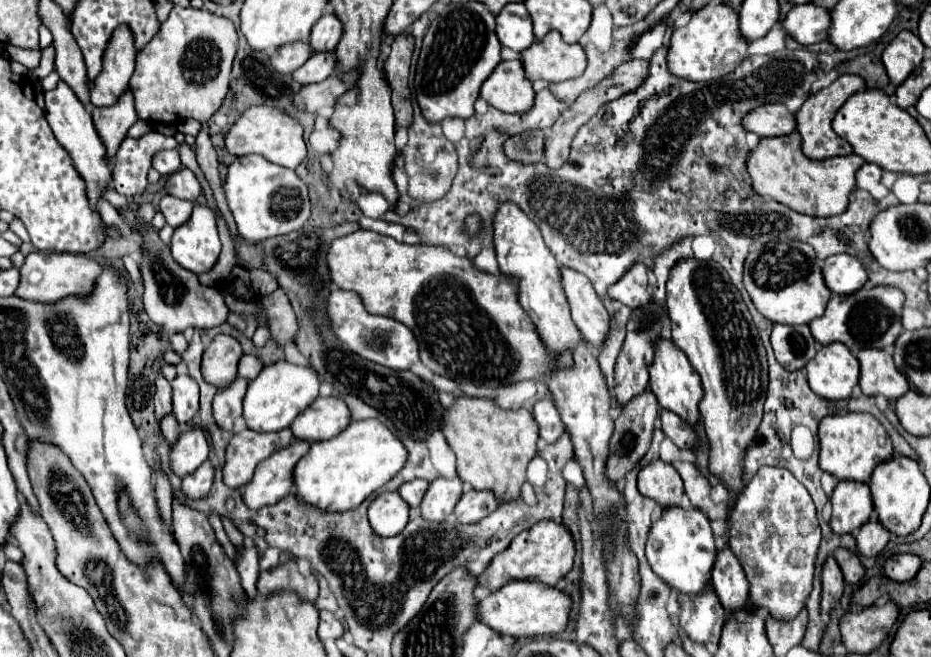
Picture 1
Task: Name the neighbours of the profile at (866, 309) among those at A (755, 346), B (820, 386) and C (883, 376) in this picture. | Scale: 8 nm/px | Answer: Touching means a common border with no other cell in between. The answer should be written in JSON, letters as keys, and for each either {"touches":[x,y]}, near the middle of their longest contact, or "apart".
{"A":"apart","B":{"touches":[839,342]},"C":{"touches":[873,347]}}

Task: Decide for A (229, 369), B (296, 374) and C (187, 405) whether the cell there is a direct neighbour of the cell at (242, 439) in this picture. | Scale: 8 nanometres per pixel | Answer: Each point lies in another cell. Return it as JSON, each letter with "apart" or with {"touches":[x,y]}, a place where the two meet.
{"A":"apart","B":{"touches":[266,432]},"C":"apart"}

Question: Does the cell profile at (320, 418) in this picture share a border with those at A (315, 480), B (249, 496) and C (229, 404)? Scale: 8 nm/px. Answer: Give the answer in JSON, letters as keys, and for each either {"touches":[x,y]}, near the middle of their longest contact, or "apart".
{"A":{"touches":[332,436]},"B":{"touches":[302,439]},"C":"apart"}

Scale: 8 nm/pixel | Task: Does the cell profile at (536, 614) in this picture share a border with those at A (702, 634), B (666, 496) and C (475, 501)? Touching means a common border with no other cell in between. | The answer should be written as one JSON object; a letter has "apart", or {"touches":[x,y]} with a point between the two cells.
{"A":"apart","B":"apart","C":"apart"}

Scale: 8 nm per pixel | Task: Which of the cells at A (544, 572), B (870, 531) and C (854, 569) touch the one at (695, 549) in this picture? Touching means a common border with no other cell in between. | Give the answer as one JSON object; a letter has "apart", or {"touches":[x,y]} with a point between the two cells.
{"A":"apart","B":"apart","C":"apart"}

